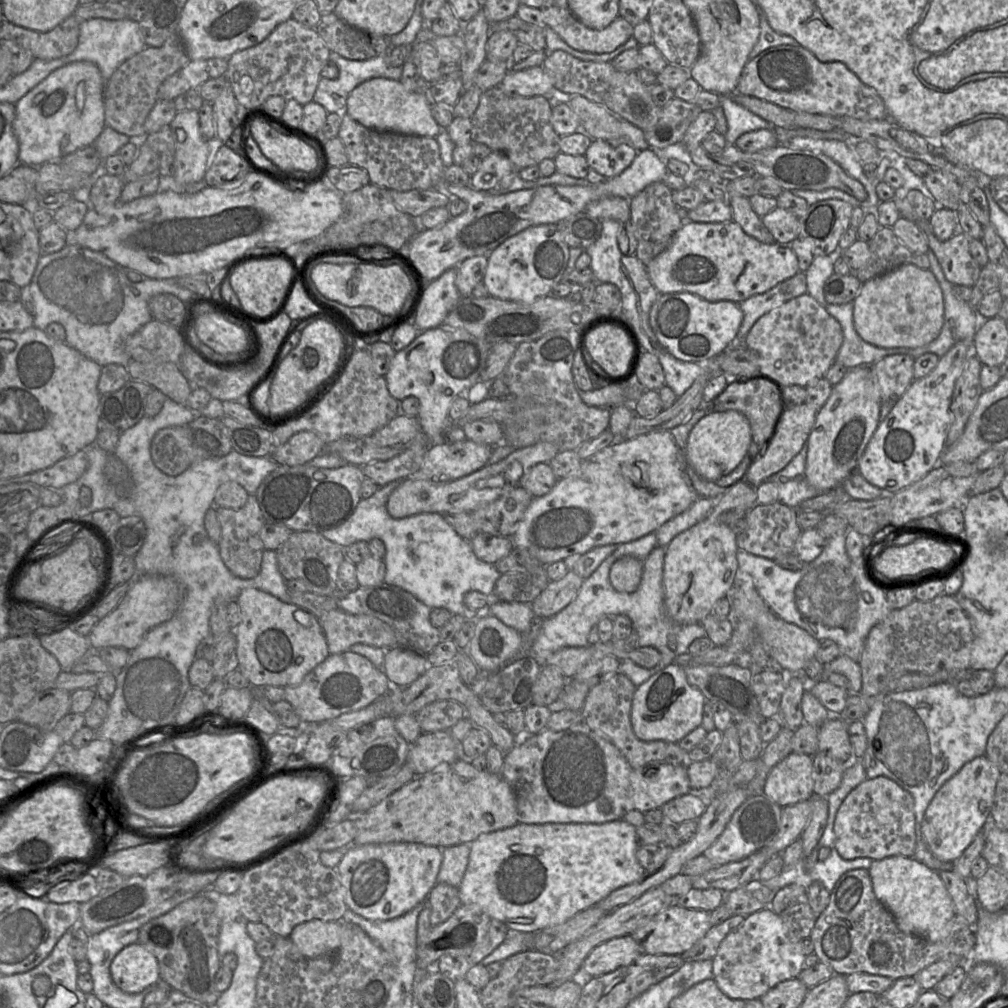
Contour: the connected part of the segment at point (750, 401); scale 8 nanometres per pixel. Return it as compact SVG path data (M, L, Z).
M727 375L727 386L713 401L713 411L727 410L736 410L748 419L752 442L761 446L779 411L777 388L767 380L751 378L738 382Z

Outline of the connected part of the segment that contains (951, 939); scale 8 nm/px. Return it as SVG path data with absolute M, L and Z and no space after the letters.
M866 869L850 870L837 880L827 907L816 917L809 939L813 943L813 953L819 961L830 966L834 974L865 972L892 980L914 977L923 968L940 960L968 966L976 943L974 926L956 914L950 920L948 935L938 942L929 942L900 930L893 915L875 896Z

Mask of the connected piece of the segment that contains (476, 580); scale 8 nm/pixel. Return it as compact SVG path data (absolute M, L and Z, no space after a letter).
M401 480L380 486L367 499L361 499L353 514L340 526L321 534L342 548L355 542L381 539L386 547L384 582L398 586L430 608L445 608L453 615L475 621L484 611L468 608L464 603L466 593L479 591L494 595L496 582L501 576L494 564L480 560L469 541L462 538L440 513L420 513L401 519L391 517L387 501Z

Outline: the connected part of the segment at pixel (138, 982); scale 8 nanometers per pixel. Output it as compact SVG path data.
M138 943L126 946L114 957L110 973L114 984L129 994L141 993L160 981L156 957Z

